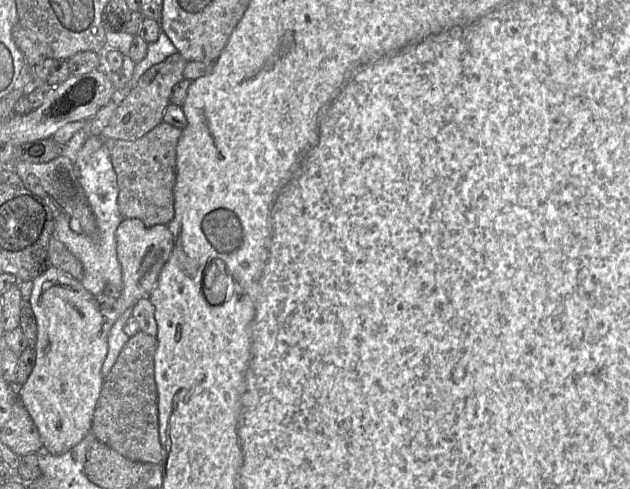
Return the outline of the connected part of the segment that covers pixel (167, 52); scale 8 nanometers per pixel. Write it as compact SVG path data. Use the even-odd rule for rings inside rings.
M161 31L158 40L153 43L149 43L145 58L141 62L135 64L132 78L128 84L122 91L117 91L115 99L111 101L117 100L118 102L121 102L126 97L126 95L137 85L140 77L149 68L164 61L175 53L178 53L178 50L175 48L167 35Z

